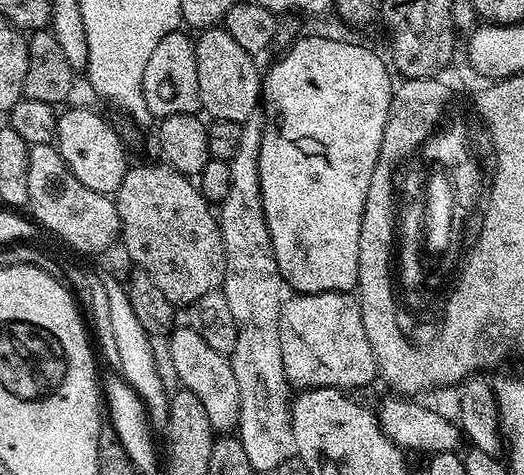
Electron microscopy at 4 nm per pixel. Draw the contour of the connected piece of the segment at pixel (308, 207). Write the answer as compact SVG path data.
M304 36L301 40L296 40L292 44L292 49L273 66L262 80L262 96L265 101L276 100L276 112L280 117L273 124L269 123L264 130L262 138L262 154L260 155L260 189L262 190L262 206L266 214L266 226L270 230L270 242L274 246L274 258L278 262L278 270L284 275L284 280L288 283L289 289L295 290L300 294L315 294L317 292L334 291L351 293L356 287L356 279L358 278L358 234L362 230L362 210L366 206L366 190L370 190L370 174L374 174L374 166L380 157L380 147L382 146L382 134L386 130L386 122L388 121L388 111L390 110L390 102L392 101L392 93L394 91L394 80L392 84L393 73L390 71L389 65L375 52L372 48L367 48L364 44L351 44L348 40L335 40L332 36Z

